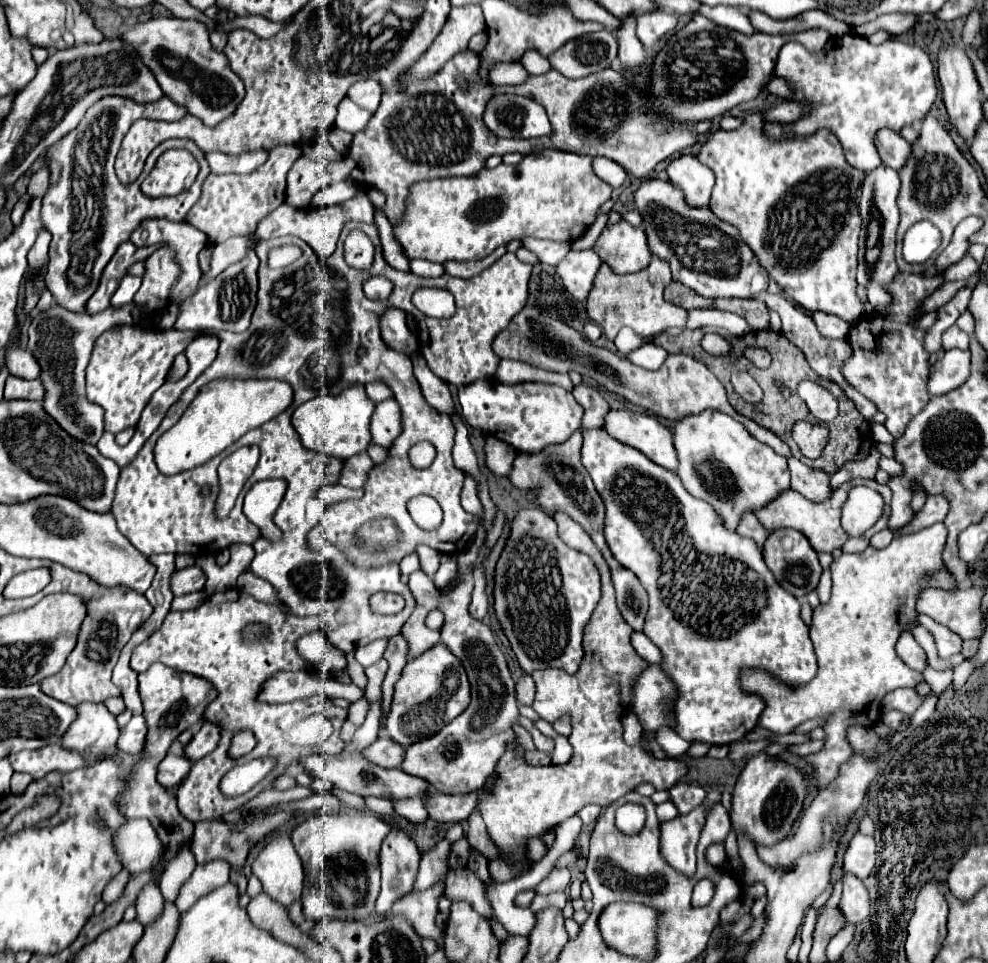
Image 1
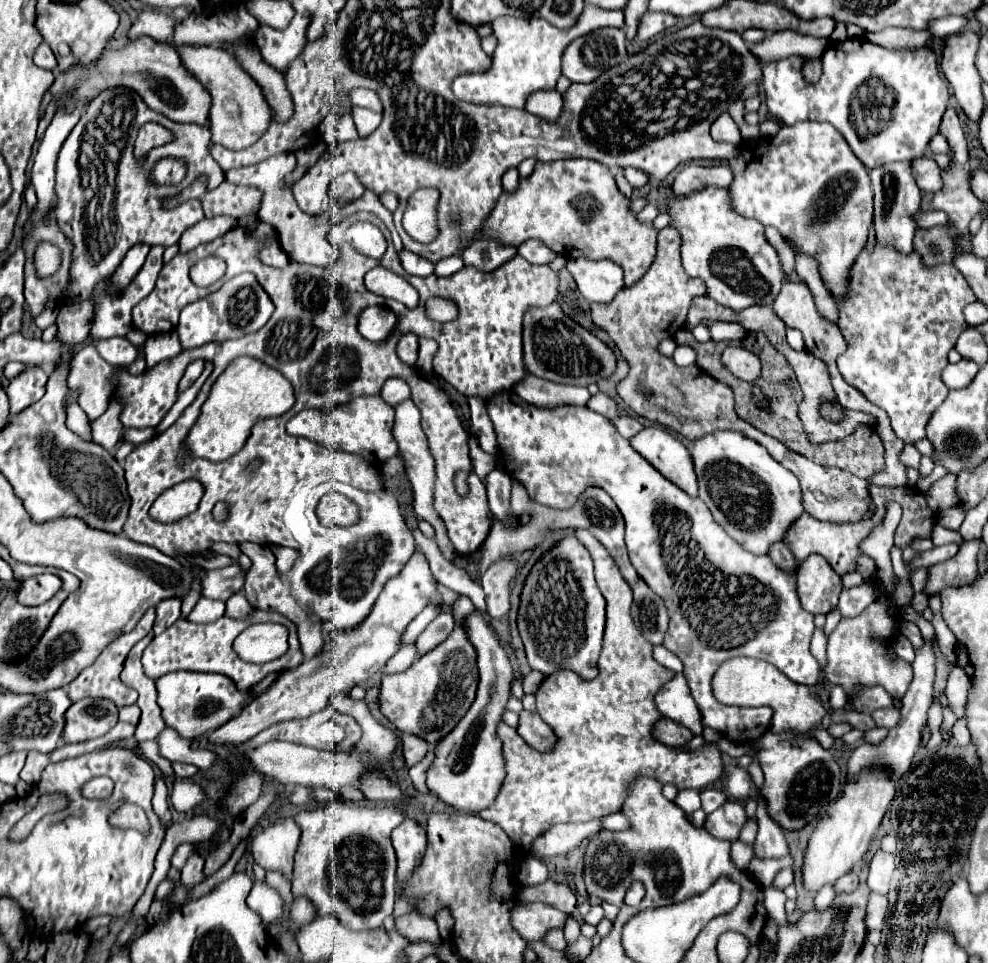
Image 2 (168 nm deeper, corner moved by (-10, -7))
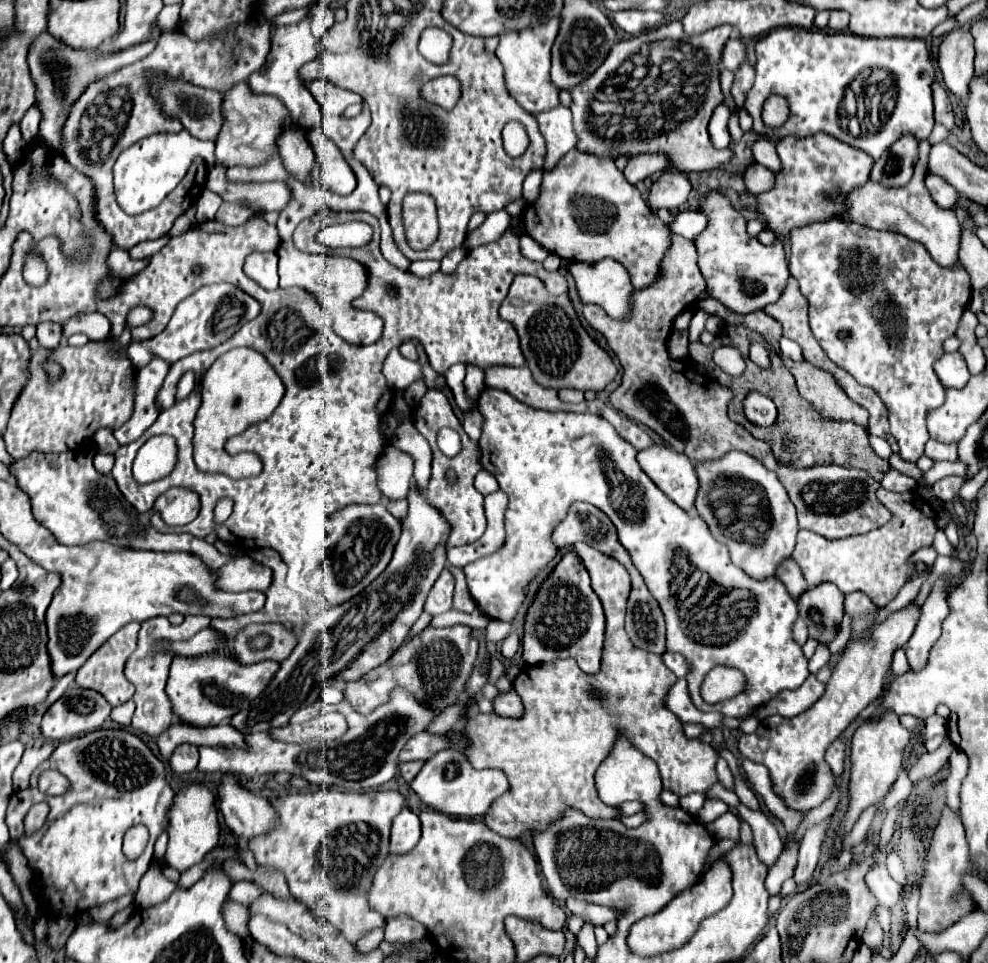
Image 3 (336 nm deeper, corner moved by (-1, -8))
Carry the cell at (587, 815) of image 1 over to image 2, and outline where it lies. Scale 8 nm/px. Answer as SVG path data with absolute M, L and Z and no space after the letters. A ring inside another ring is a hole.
M622 812L608 814L602 818L602 830L624 830L624 828L628 828L628 820Z

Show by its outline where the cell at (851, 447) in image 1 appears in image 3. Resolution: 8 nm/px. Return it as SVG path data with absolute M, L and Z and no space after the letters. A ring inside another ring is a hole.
M733 325L733 341L729 339L729 335L725 337L717 337L715 343L711 345L703 345L699 341L689 341L689 355L693 361L707 365L709 369L715 369L713 365L713 349L723 345L723 343L733 343L733 347L737 347L747 363L747 369L743 375L739 375L739 379L733 379L733 393L735 393L735 401L729 405L729 417L731 421L743 425L745 429L749 429L749 433L765 443L769 443L775 459L781 465L799 465L799 467L815 467L815 465L839 465L839 467L855 467L855 469L863 469L867 471L875 481L881 481L883 475L889 469L889 461L881 459L879 455L875 455L875 451L869 445L869 433L865 427L855 425L855 423L847 423L847 421L827 421L823 417L819 417L817 409L811 409L811 405L807 405L807 401L803 401L799 397L797 385L795 385L795 377L791 375L791 371L783 365L781 357L771 351L771 367L769 369L761 369L757 367L751 359L749 359L749 343L751 341L763 341L761 335L757 335L755 331L743 327L743 325ZM749 391L759 391L765 397L769 397L775 405L777 405L777 421L769 427L759 427L755 423L751 423L745 413L743 413L743 401L747 397Z

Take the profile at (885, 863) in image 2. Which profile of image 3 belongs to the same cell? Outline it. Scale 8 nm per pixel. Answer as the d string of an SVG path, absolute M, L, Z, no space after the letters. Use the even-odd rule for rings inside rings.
M879 861L869 873L867 873L867 885L871 889L871 893L875 893L877 901L881 907L891 909L899 897L901 897L901 885L889 875L887 867L883 861Z

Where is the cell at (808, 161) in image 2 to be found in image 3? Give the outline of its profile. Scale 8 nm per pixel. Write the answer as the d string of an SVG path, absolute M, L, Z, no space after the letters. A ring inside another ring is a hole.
M817 133L805 139L785 137L777 143L777 153L783 171L777 173L775 187L757 197L743 197L743 203L749 209L765 215L769 229L777 235L789 235L795 227L841 217L845 193L863 185L873 167L871 155L861 149L851 149L851 145L843 145L843 141L827 137L827 133Z

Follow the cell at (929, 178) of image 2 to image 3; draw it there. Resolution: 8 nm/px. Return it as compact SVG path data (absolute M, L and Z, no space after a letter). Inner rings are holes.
M927 175L925 177L925 185L927 185L933 201L939 207L943 207L943 209L955 209L959 195L957 195L955 187L951 187L947 181L943 181L943 177L939 177L939 175Z

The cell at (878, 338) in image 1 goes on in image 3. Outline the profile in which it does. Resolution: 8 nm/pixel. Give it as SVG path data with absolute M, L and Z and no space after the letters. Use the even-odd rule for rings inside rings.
M835 217L831 221L793 229L789 271L801 283L801 293L809 301L809 323L815 339L831 361L883 397L883 403L889 407L891 435L901 447L901 459L917 463L929 439L925 417L945 401L945 387L939 377L935 377L933 363L943 355L943 341L955 335L957 323L969 305L969 273L961 265L955 265L955 269L941 267L929 257L923 245L899 233L877 231L841 219L843 217ZM841 331L849 333L847 339L841 339Z

